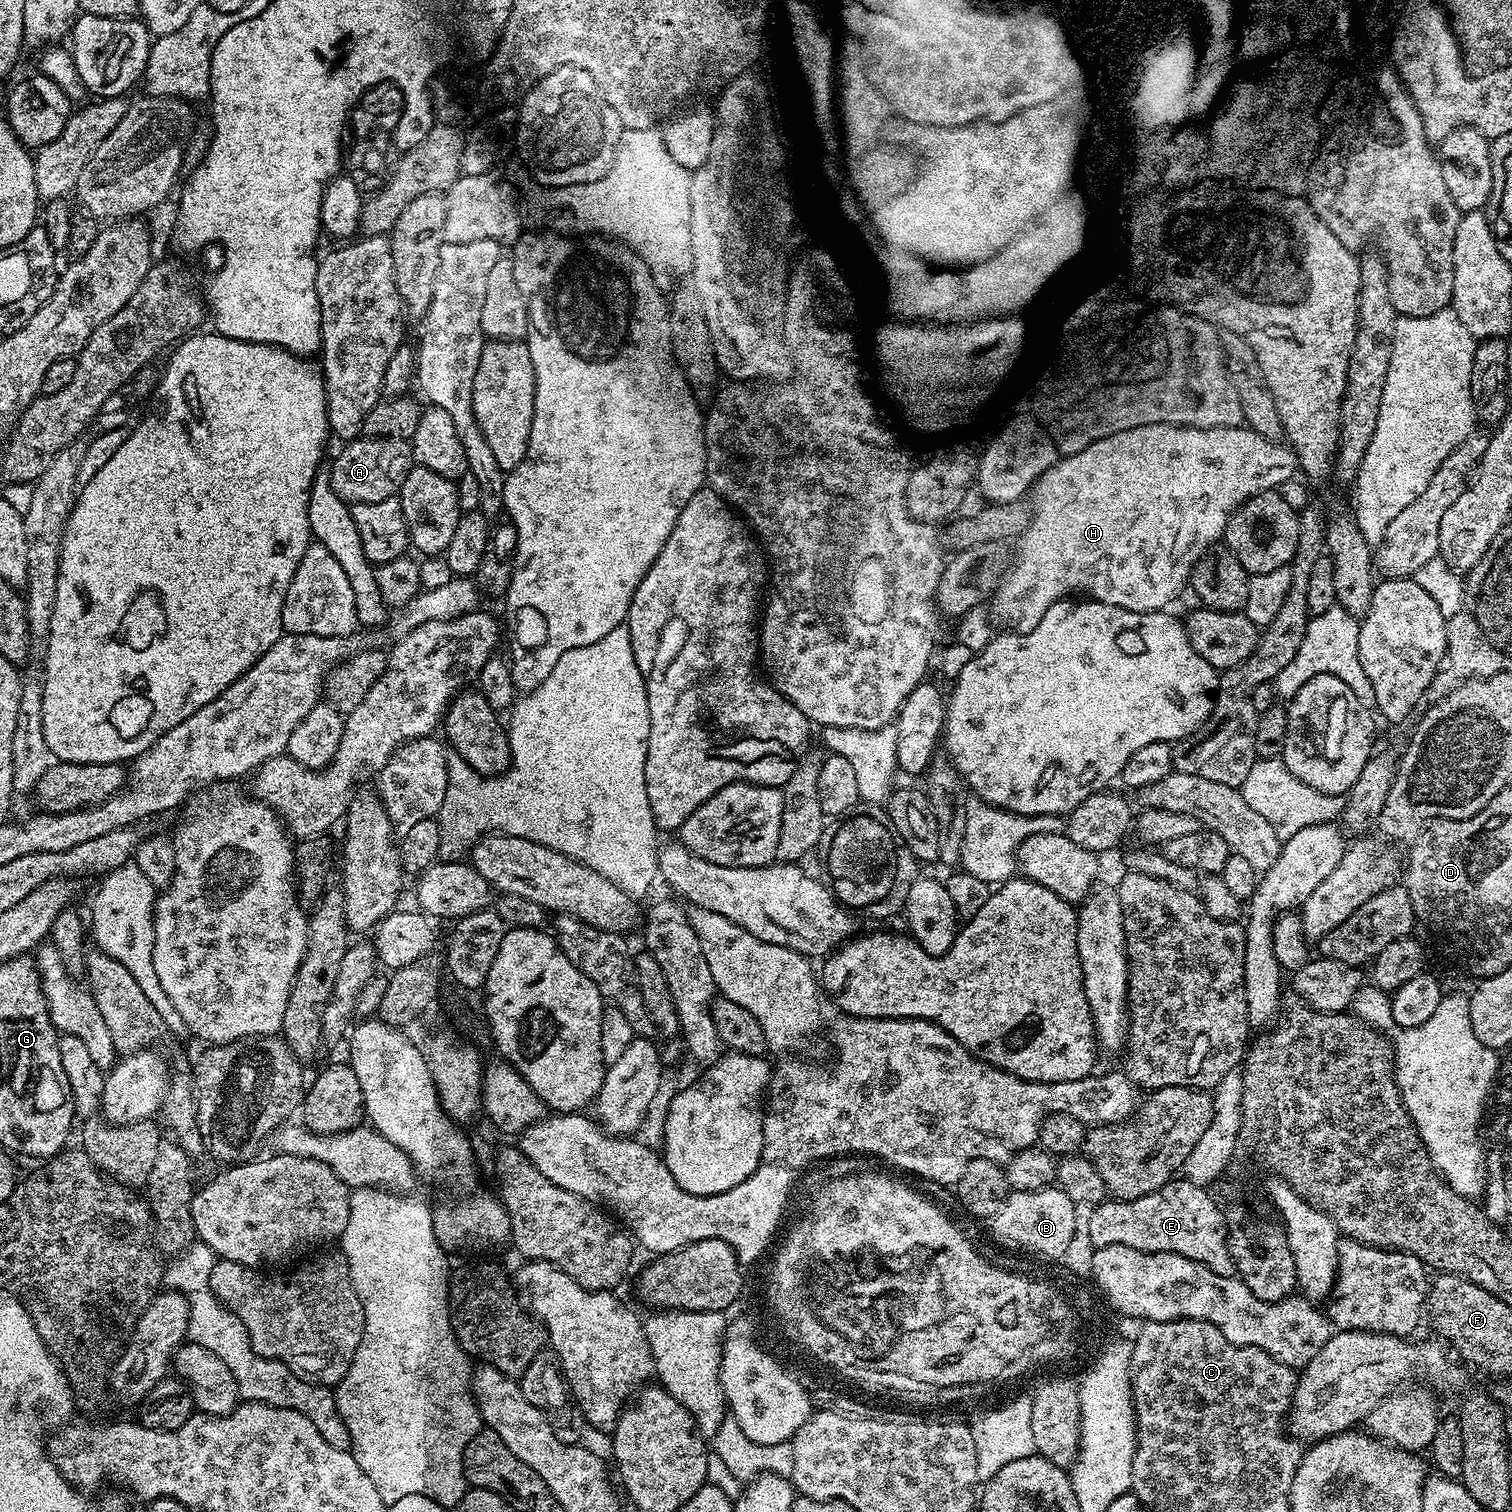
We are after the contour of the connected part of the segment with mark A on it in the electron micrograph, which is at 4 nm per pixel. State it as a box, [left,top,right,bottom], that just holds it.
[326,438,410,504]

